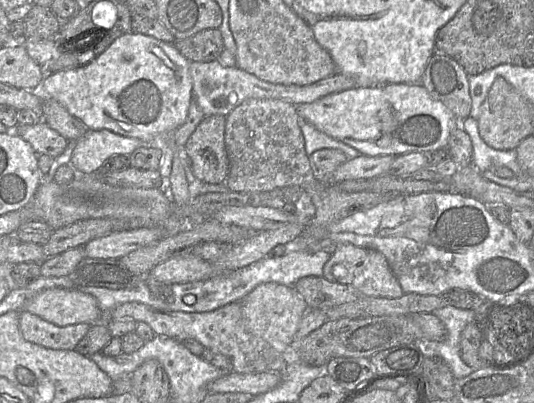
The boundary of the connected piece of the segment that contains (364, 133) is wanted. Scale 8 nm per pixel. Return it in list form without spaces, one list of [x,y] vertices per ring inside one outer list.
[[[419,82],[355,87],[329,94],[312,103],[297,105],[296,111],[300,118],[319,131],[354,147],[366,156],[399,156],[447,148],[451,132],[460,124],[452,111],[441,101],[434,99]]]

